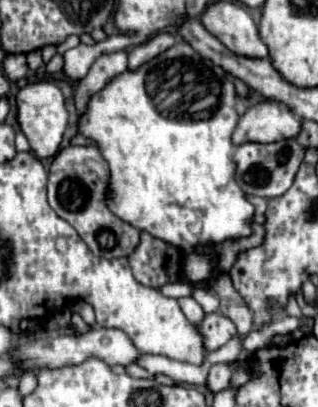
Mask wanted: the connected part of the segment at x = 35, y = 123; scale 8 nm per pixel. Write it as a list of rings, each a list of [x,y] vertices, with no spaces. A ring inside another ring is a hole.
[[[33,82],[19,90],[17,94],[17,122],[27,136],[31,150],[37,158],[53,158],[59,152],[63,132],[67,128],[69,112],[65,106],[63,92],[53,82]]]

